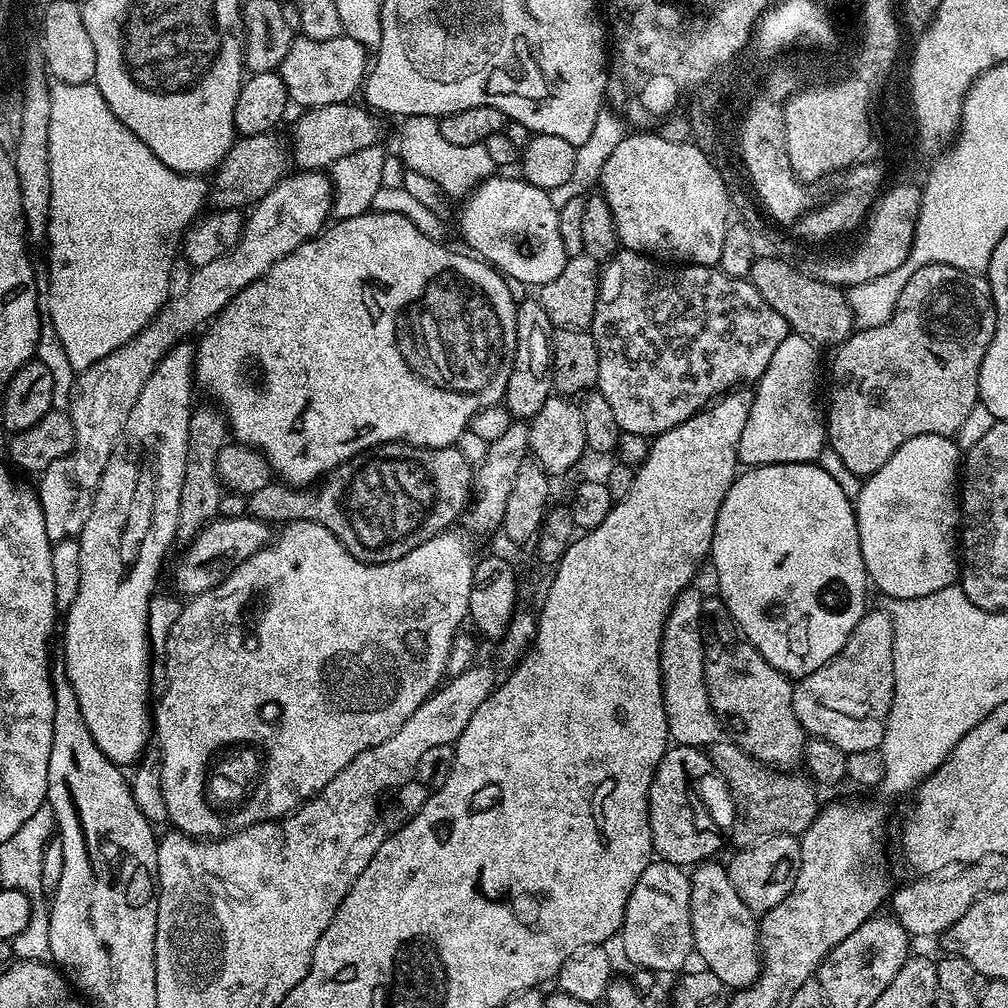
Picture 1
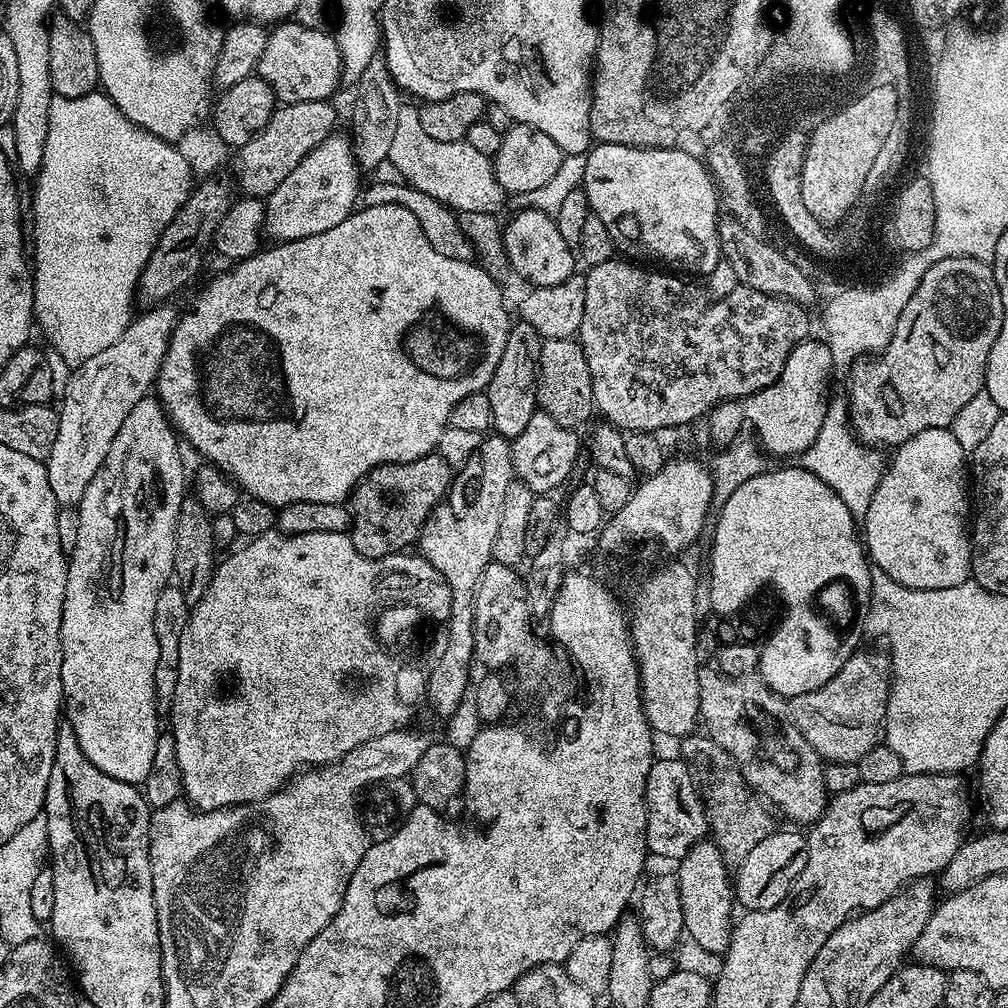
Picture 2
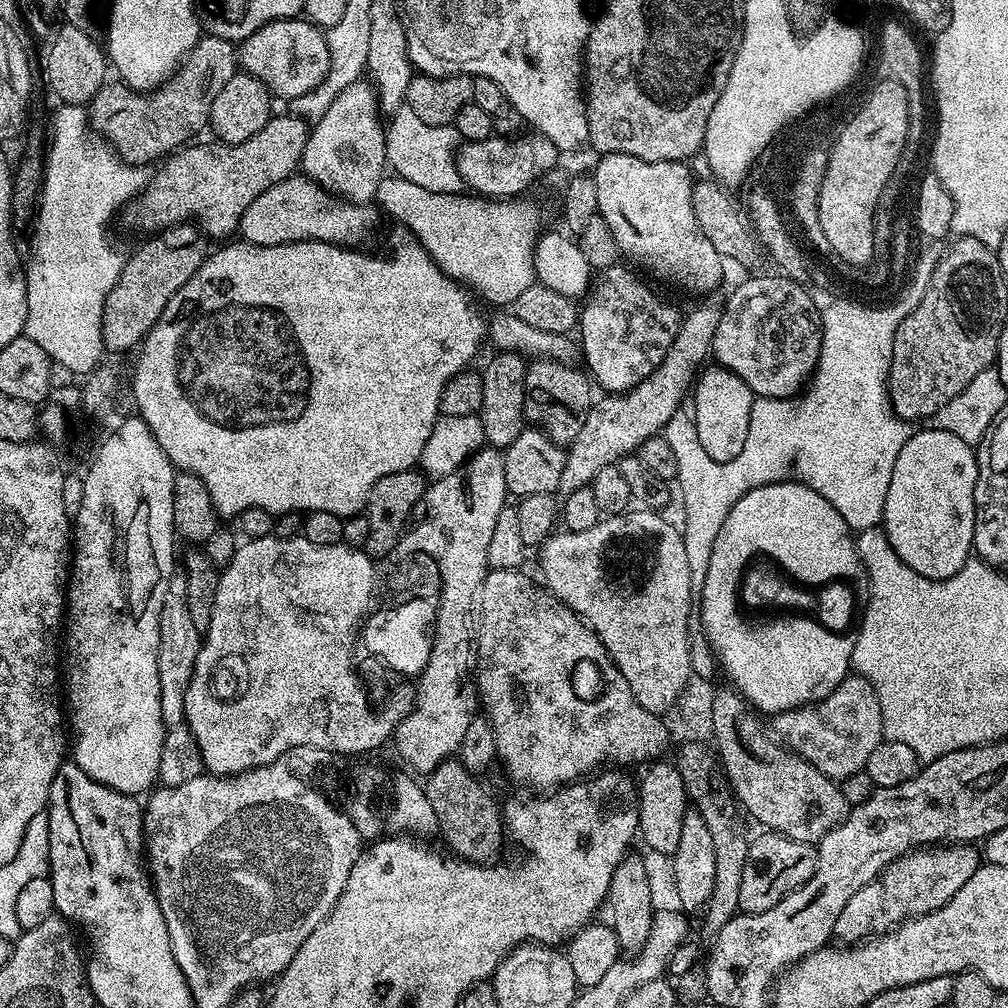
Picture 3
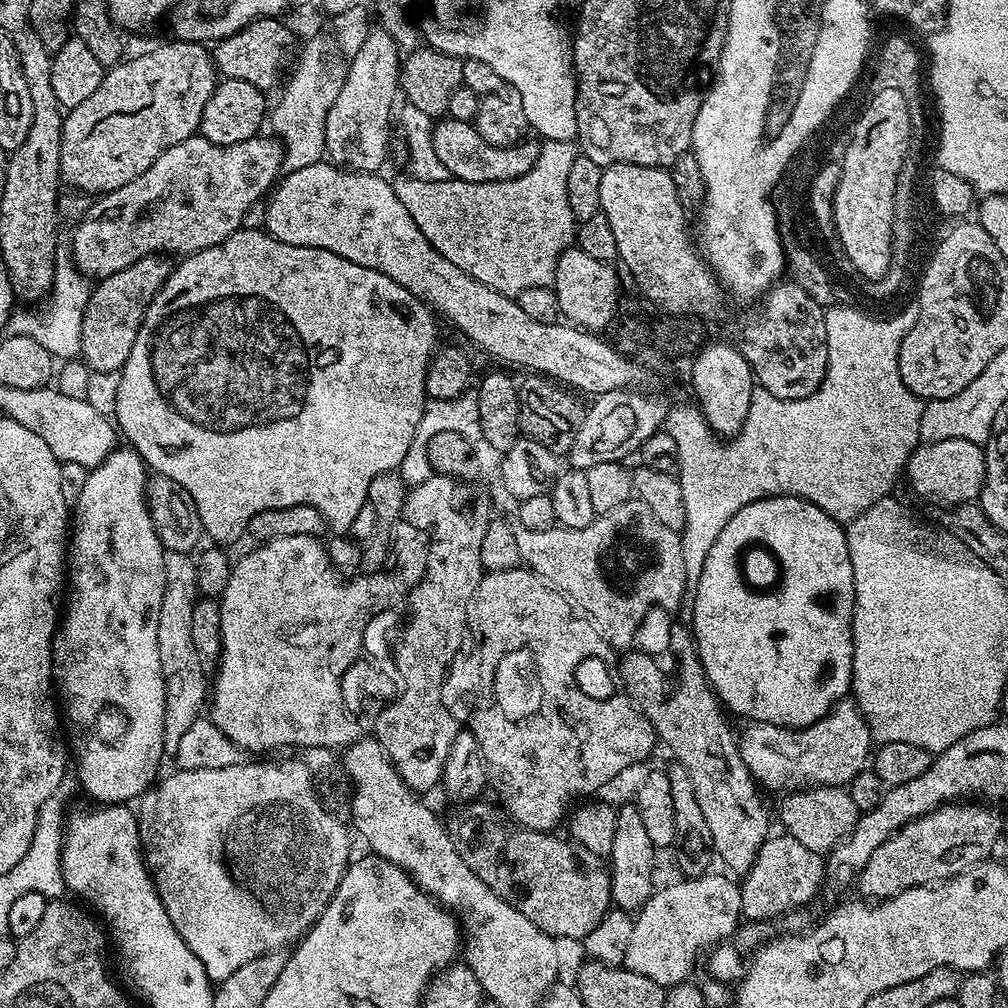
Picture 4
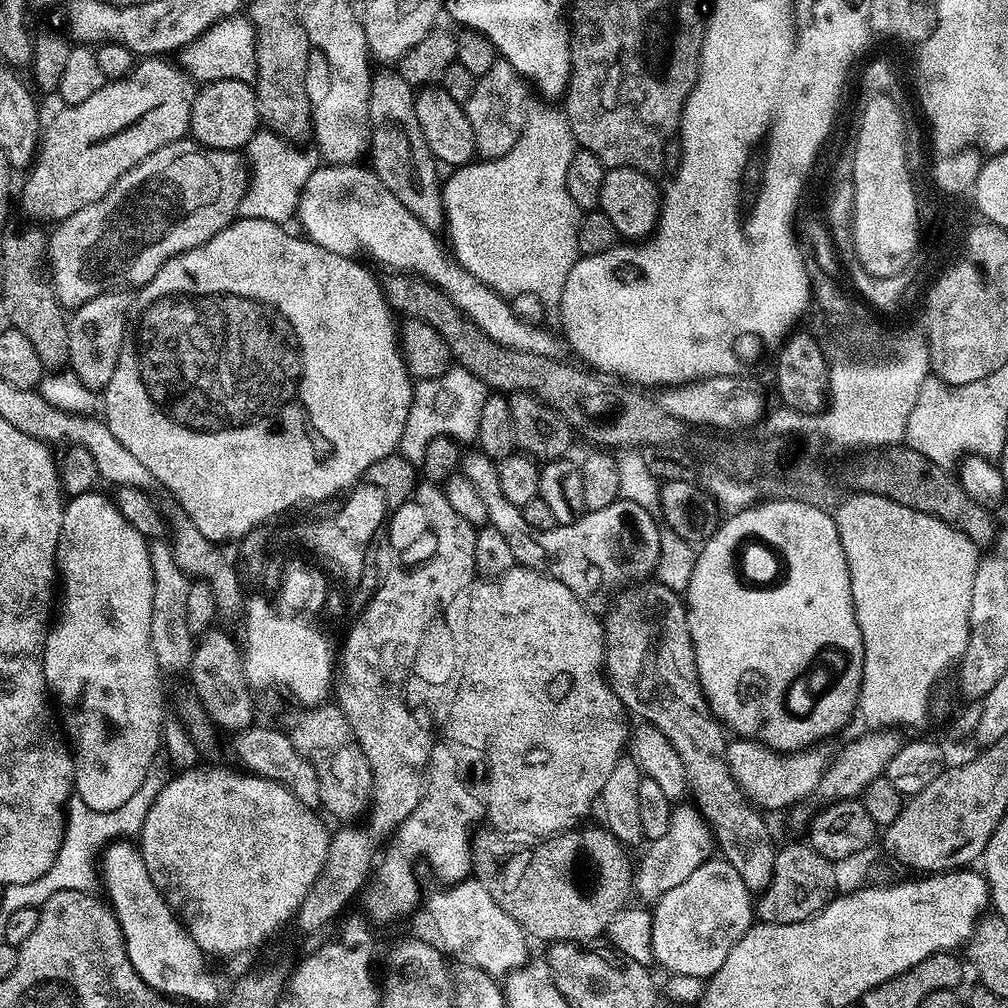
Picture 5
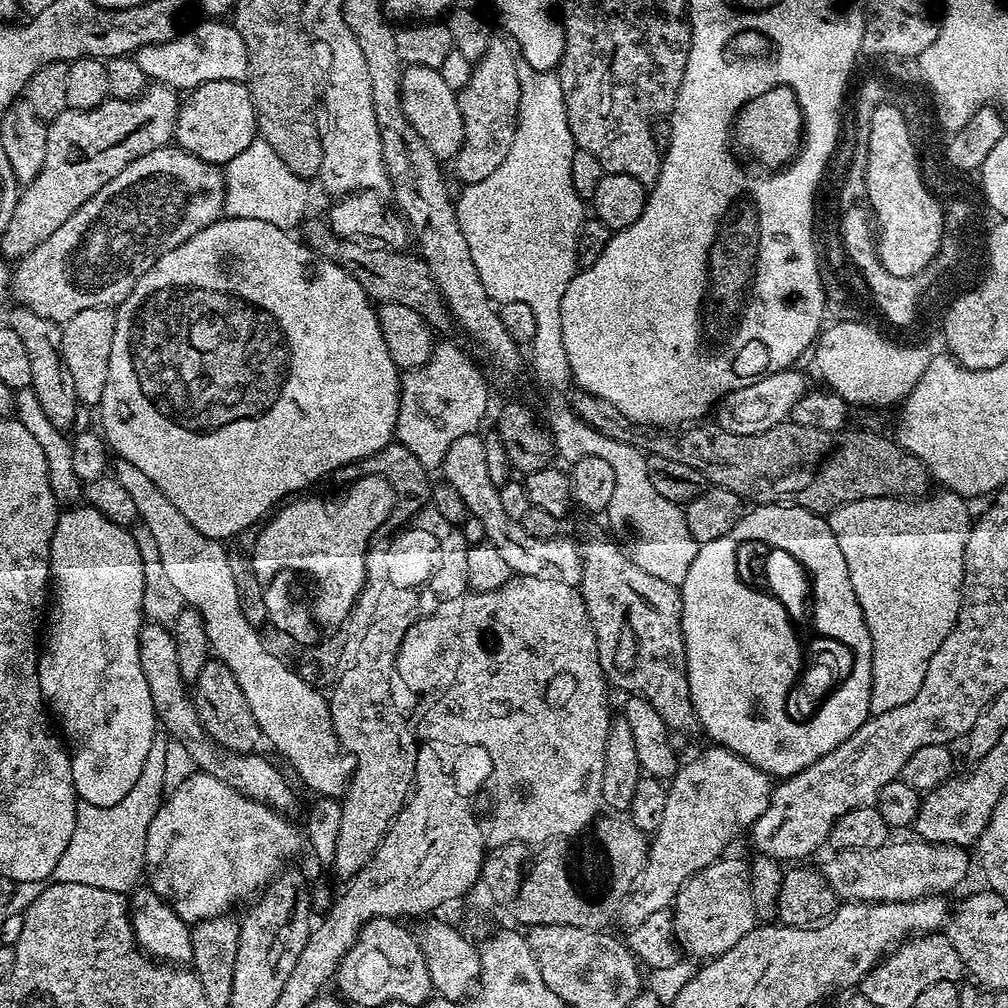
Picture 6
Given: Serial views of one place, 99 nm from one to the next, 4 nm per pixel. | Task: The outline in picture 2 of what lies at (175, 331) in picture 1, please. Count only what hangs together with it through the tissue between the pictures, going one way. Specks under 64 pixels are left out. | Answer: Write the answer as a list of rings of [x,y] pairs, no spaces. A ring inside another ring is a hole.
[[[330,135],[314,150],[310,150],[310,154],[306,154],[306,158],[302,158],[302,162],[298,162],[298,166],[294,166],[294,170],[290,170],[290,174],[286,174],[286,178],[282,178],[279,186],[266,197],[264,226],[267,235],[273,236],[273,241],[310,238],[310,234],[322,234],[322,230],[330,230],[338,226],[338,222],[346,222],[346,218],[352,215],[362,196],[362,169],[356,162],[356,150],[352,147],[351,139],[347,135],[340,135]],[[165,302],[149,307],[144,310],[148,312],[142,313],[141,316],[139,313],[126,326],[126,330],[122,330],[122,338],[118,338],[111,346],[106,346],[106,350],[94,354],[94,358],[86,358],[82,366],[71,369],[66,390],[58,400],[58,438],[54,438],[54,446],[46,461],[50,490],[54,490],[57,505],[79,505],[82,494],[86,494],[86,486],[90,486],[90,478],[94,478],[102,462],[106,462],[106,454],[110,454],[110,446],[118,430],[122,430],[126,414],[130,414],[130,410],[134,410],[134,406],[138,406],[138,402],[142,402],[145,396],[153,391],[156,375],[160,372],[178,319],[178,312],[170,305],[171,303]]]

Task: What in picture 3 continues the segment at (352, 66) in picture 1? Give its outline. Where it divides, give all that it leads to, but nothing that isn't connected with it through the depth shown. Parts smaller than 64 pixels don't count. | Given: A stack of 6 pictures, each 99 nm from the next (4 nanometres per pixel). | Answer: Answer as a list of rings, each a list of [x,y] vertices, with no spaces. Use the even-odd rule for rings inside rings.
[[[289,18],[275,20],[250,34],[238,44],[238,64],[245,72],[249,72],[258,82],[262,82],[273,97],[280,96],[285,102],[291,102],[297,96],[306,94],[326,78],[326,70],[330,70],[330,50],[327,35],[306,18]]]

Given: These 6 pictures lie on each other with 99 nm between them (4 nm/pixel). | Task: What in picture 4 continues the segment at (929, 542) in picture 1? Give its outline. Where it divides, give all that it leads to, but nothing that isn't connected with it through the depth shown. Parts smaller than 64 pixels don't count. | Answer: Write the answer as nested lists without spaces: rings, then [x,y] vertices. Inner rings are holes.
[[[962,438],[921,443],[908,459],[908,484],[932,504],[955,506],[975,501],[984,487],[984,448]]]

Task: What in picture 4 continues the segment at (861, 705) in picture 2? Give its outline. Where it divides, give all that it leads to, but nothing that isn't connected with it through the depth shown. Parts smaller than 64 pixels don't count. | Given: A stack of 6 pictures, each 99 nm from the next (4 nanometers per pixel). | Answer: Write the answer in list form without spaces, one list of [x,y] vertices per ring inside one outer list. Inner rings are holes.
[[[852,698],[841,699],[840,703],[835,704],[821,720],[815,720],[804,728],[783,728],[755,722],[749,723],[747,727],[744,733],[742,731],[739,733],[738,743],[752,779],[761,789],[769,788],[772,792],[780,792],[779,794],[787,794],[809,786],[825,788],[847,786],[857,774],[865,771],[874,748],[872,731],[868,729],[866,718],[860,713],[860,707]]]

